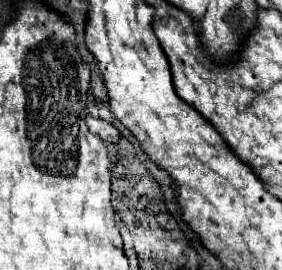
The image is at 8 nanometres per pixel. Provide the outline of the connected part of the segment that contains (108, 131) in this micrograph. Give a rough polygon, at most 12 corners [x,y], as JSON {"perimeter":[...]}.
{"perimeter":[[86,117],[90,133],[104,141],[118,141],[120,133],[114,125],[100,119]]}

